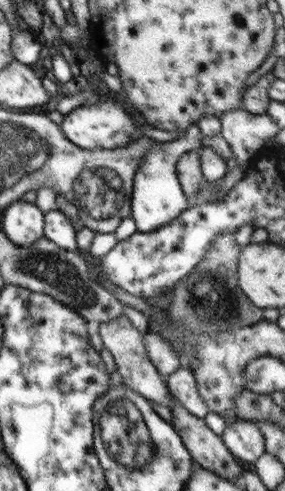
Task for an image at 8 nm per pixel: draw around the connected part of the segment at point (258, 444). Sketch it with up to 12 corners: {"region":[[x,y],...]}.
{"region":[[238,419],[221,434],[241,462],[254,464],[267,452],[253,421]]}

